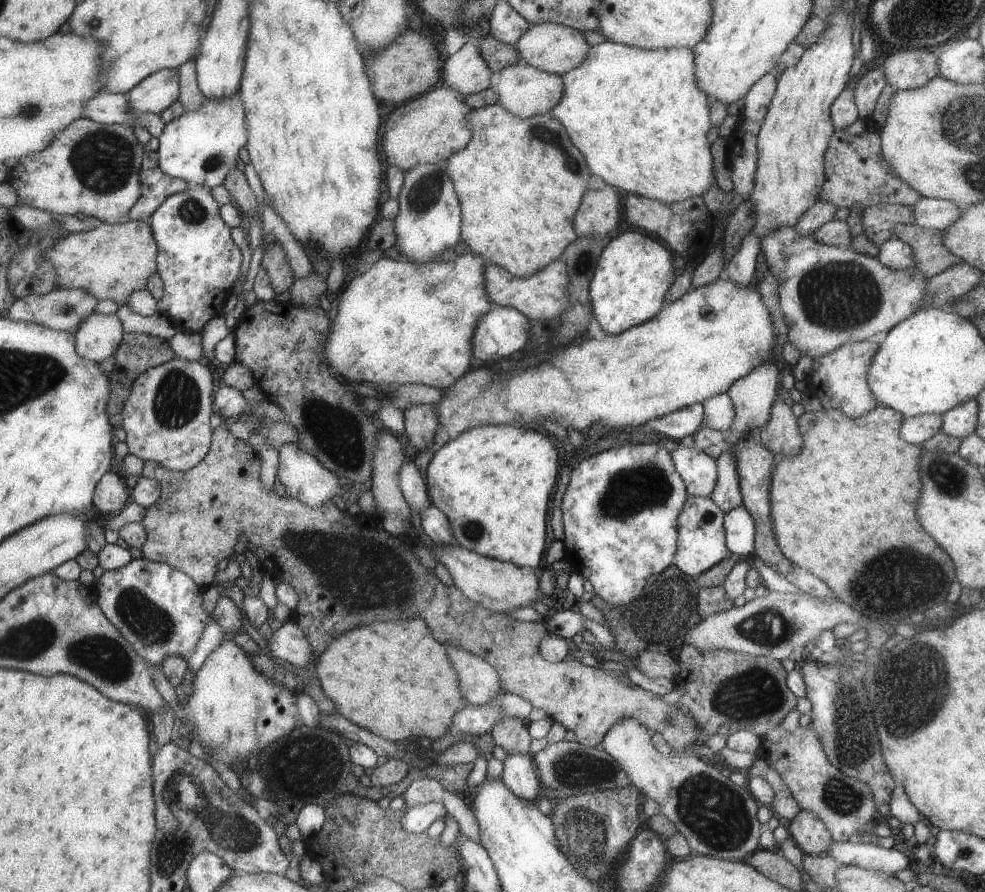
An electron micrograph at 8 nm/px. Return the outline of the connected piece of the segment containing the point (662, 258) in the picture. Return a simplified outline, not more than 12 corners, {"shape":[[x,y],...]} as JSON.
{"shape":[[664,243],[603,248],[591,309],[606,336],[648,323],[674,285]]}

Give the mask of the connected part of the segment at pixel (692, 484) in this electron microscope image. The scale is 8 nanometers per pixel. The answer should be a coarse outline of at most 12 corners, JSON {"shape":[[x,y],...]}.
{"shape":[[695,447],[674,448],[675,468],[694,497],[710,497],[716,460]]}

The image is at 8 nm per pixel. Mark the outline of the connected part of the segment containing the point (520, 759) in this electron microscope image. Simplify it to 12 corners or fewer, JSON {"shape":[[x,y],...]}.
{"shape":[[508,752],[502,780],[522,800],[538,802],[532,757]]}

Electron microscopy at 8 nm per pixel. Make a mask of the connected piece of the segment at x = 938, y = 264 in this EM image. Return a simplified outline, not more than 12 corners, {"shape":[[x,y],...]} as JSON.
{"shape":[[898,224],[894,237],[911,246],[927,279],[963,262],[940,230]]}

